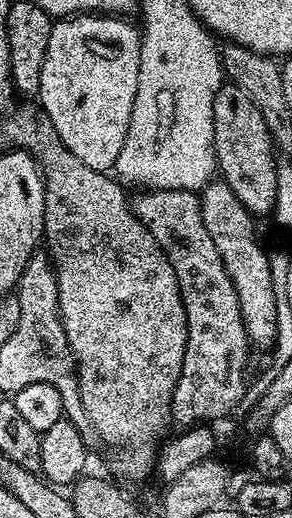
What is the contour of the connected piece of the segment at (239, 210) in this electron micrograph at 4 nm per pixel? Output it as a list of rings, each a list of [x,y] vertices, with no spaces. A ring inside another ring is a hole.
[[[213,179],[199,190],[202,223],[206,223],[206,231],[218,249],[222,267],[234,283],[234,291],[238,293],[238,307],[242,311],[242,323],[248,332],[248,340],[253,346],[271,346],[276,340],[276,292],[274,279],[270,275],[270,263],[266,249],[260,246],[256,238],[256,225],[253,214],[242,207],[240,200],[230,191],[230,187],[222,179]]]

